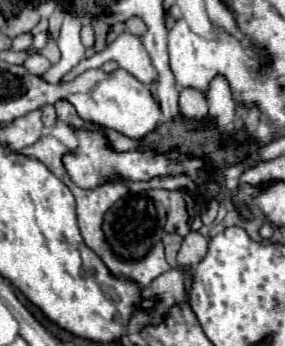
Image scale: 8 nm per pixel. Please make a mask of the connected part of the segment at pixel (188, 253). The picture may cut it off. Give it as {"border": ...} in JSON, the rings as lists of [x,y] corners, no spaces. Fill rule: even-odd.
{"border":[[[190,231],[184,237],[184,243],[178,251],[178,263],[180,265],[196,265],[206,255],[206,249],[208,249],[208,239],[202,237],[198,231]]]}

